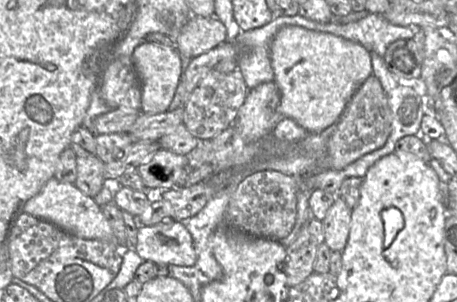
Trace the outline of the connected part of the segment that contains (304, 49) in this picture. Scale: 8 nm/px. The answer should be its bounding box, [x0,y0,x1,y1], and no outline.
[271,26,373,133]

